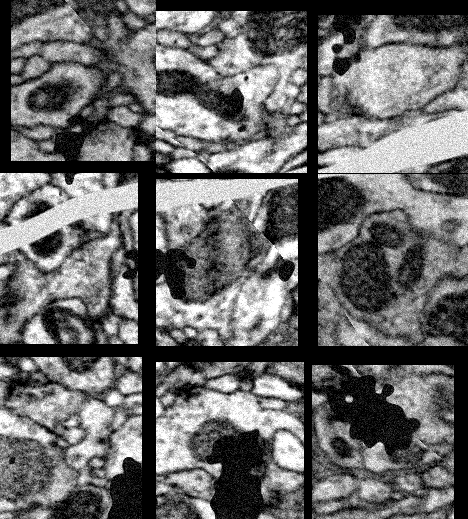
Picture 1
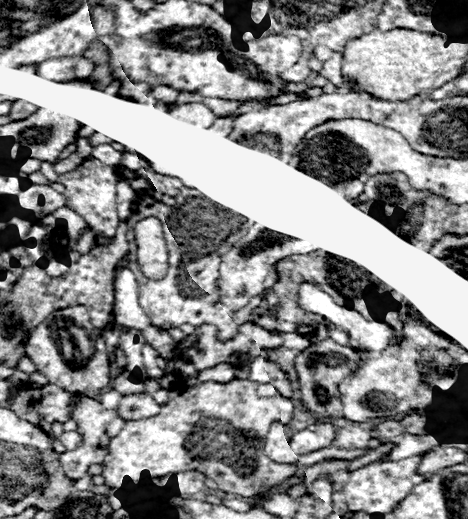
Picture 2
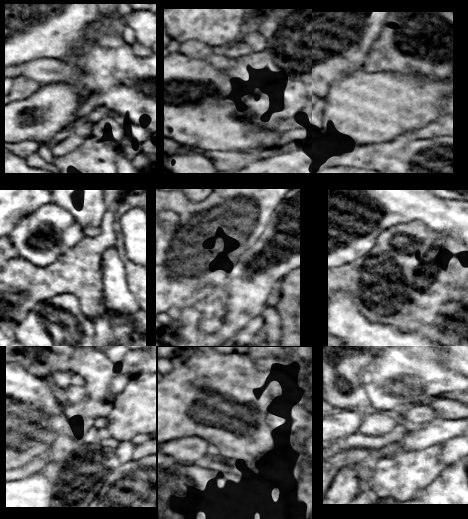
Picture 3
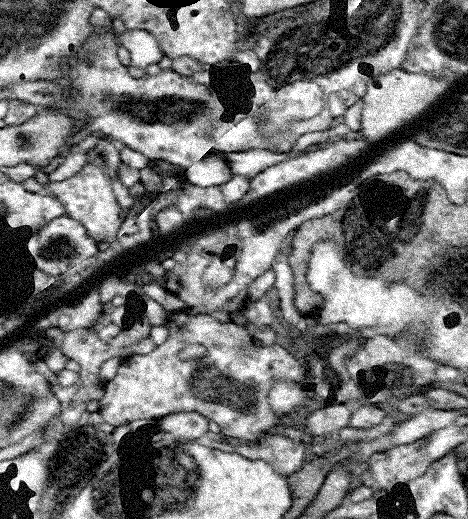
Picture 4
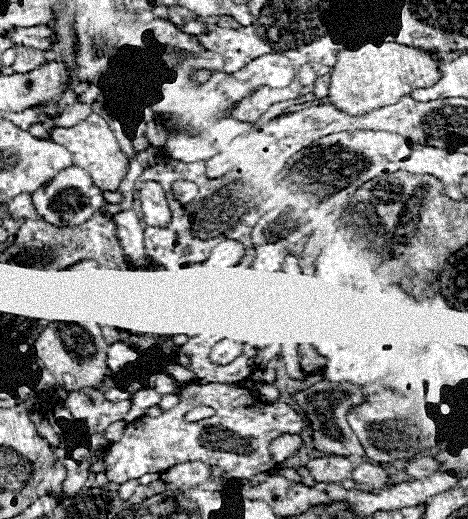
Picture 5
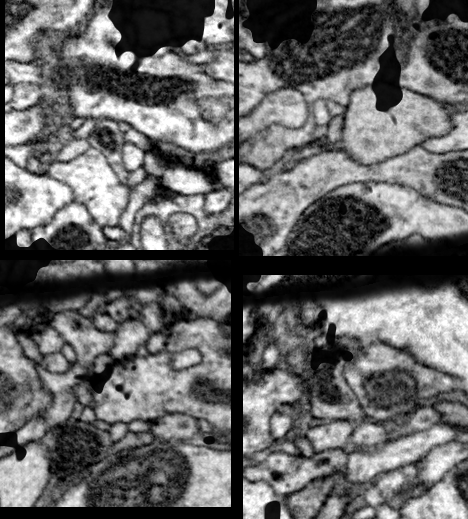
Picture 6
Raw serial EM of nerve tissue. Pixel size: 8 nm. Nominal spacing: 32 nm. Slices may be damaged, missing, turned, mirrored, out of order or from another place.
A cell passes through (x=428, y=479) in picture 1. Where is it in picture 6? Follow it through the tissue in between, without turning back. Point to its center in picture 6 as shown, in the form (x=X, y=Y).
(x=455, y=415)

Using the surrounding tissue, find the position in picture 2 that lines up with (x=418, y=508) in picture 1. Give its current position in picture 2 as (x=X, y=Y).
(x=396, y=453)

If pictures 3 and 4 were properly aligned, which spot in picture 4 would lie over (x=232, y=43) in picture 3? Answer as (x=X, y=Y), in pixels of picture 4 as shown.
(x=224, y=61)

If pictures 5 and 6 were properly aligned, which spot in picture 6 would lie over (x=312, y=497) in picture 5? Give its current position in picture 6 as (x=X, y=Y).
(x=313, y=469)

